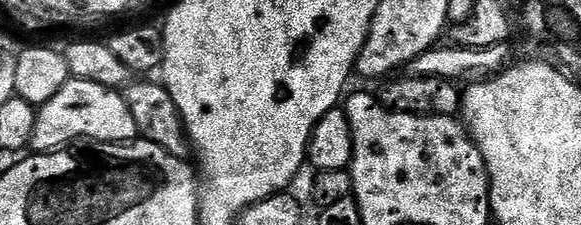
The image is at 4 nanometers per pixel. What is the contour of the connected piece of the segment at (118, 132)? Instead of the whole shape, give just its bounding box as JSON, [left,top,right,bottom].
[30,79,139,152]

